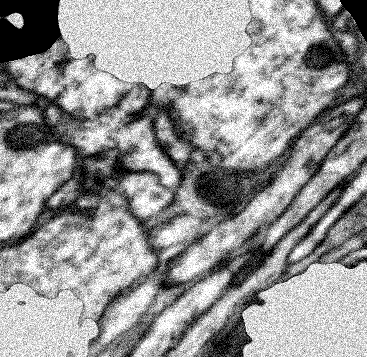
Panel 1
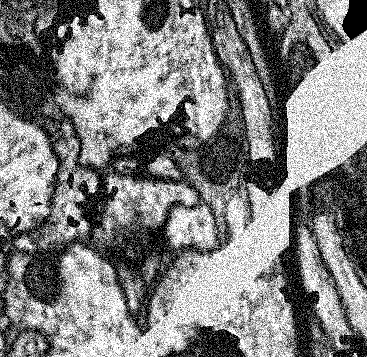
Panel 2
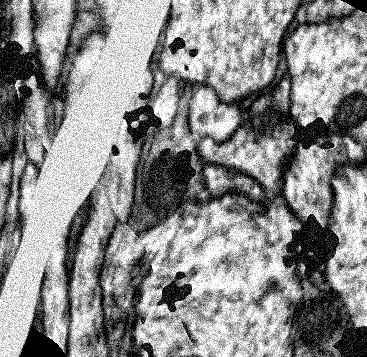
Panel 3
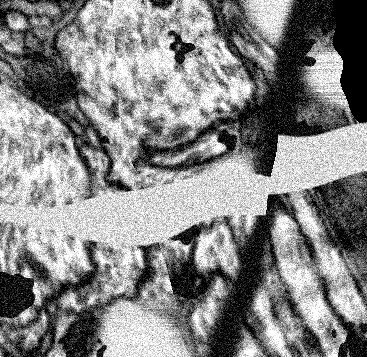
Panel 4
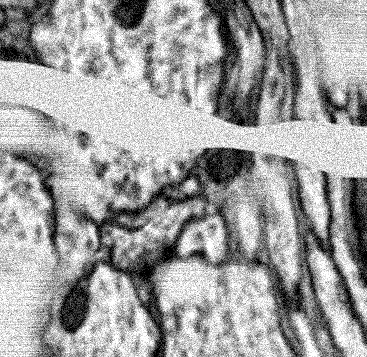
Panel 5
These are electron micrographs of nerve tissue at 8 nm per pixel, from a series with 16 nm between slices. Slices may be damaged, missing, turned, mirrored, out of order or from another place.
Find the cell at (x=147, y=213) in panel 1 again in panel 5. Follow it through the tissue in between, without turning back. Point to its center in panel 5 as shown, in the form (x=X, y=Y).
(x=206, y=233)

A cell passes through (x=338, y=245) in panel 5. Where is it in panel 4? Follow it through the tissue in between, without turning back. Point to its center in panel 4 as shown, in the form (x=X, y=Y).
(x=344, y=295)

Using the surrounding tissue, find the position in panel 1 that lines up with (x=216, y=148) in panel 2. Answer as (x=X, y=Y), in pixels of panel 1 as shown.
(x=225, y=179)

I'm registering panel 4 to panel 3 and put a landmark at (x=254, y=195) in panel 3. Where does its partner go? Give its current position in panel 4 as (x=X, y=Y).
(x=158, y=154)

